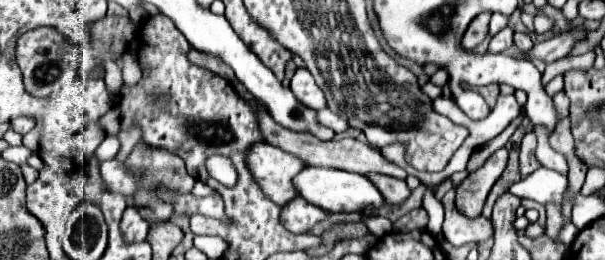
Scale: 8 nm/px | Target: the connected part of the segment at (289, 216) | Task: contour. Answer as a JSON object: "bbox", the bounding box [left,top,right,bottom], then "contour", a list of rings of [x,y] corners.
{"bbox":[282,198,328,234],"contour":[[[298,198],[282,208],[282,224],[286,224],[286,228],[294,234],[310,232],[318,222],[326,220],[328,216],[328,212],[306,202],[304,198]]]}

